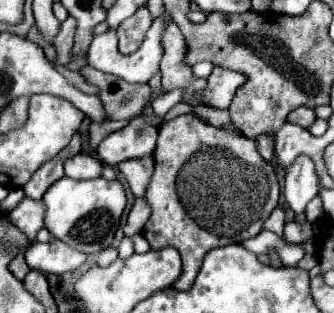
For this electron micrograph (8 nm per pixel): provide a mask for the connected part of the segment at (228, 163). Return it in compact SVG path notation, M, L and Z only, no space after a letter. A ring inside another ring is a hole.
M179 115L171 121L163 121L159 127L159 139L155 149L155 173L147 187L145 199L151 205L153 213L143 229L143 237L149 241L153 251L175 247L181 253L183 271L173 289L187 291L203 263L203 257L223 245L241 243L249 237L255 237L263 227L263 221L271 215L279 201L279 181L275 175L275 167L261 159L255 147L255 139L247 139L243 135L229 135L223 129L217 129L195 115Z

